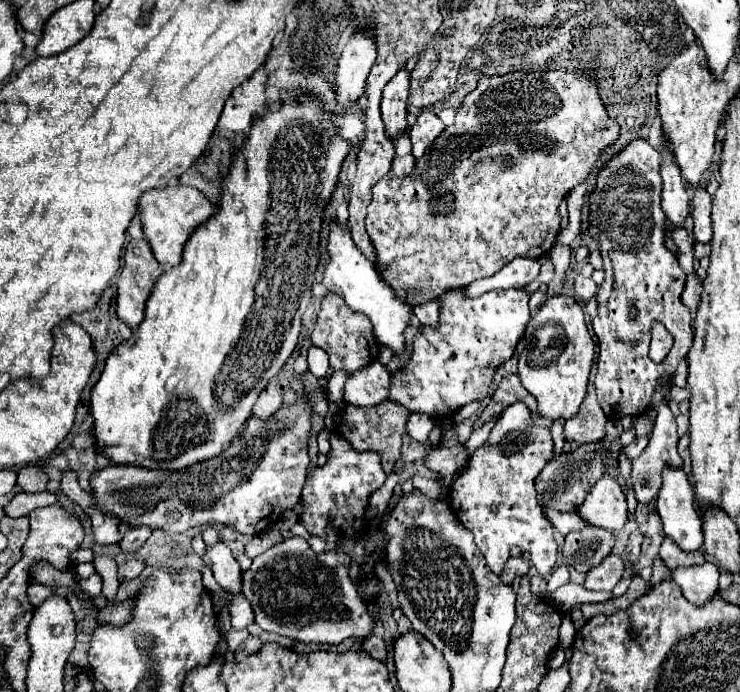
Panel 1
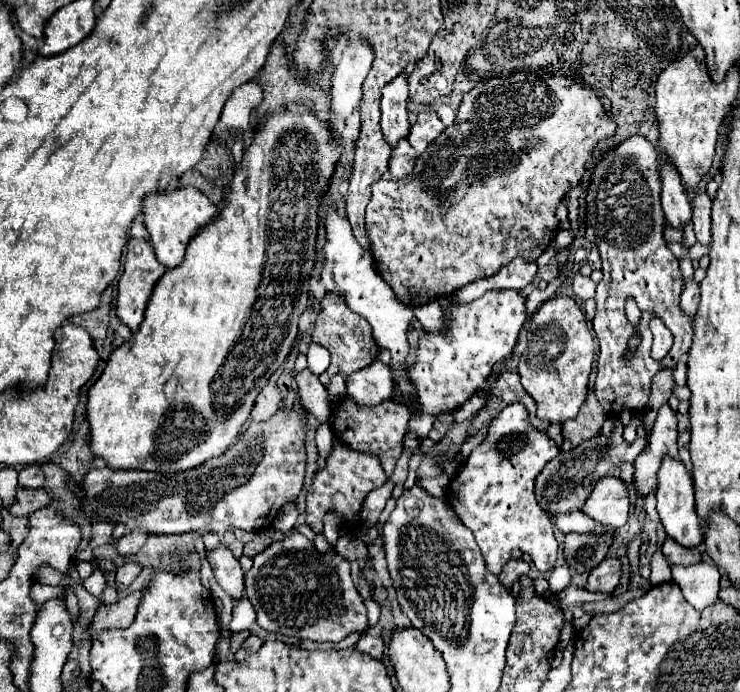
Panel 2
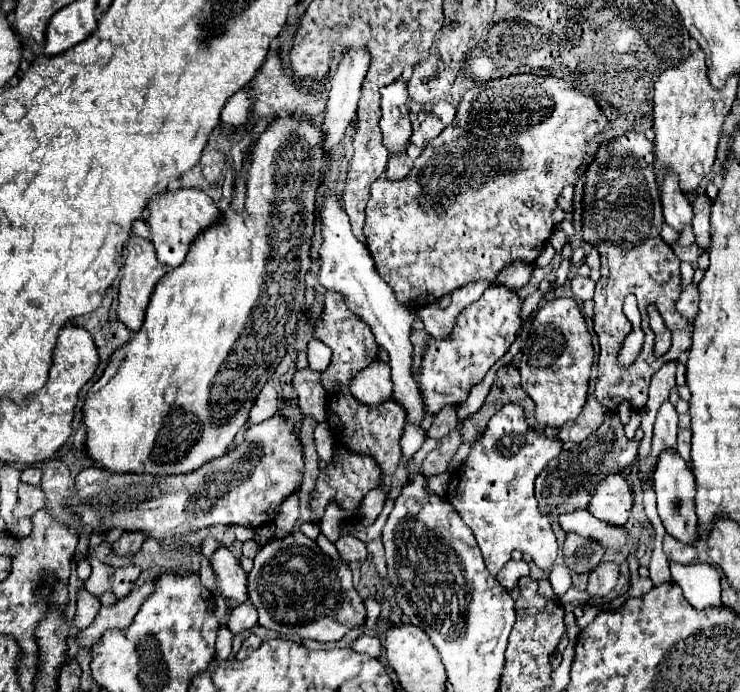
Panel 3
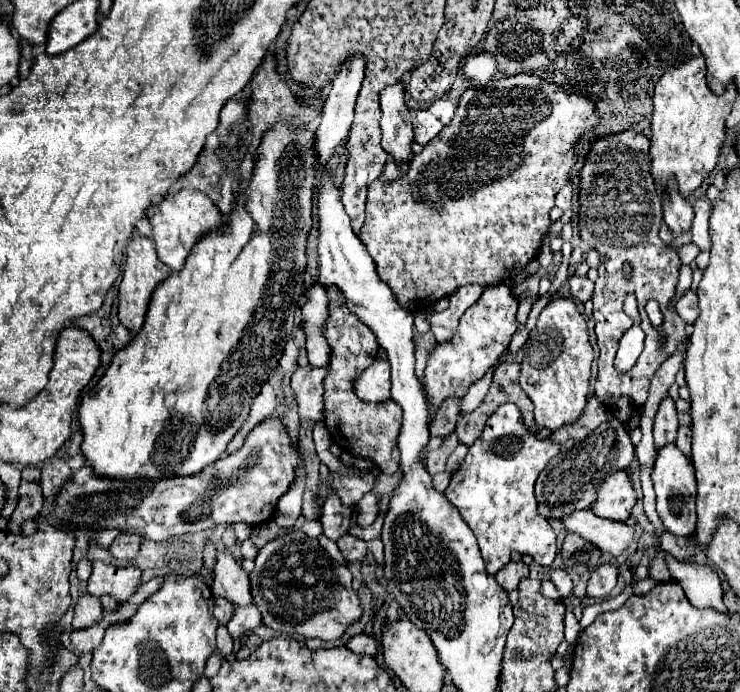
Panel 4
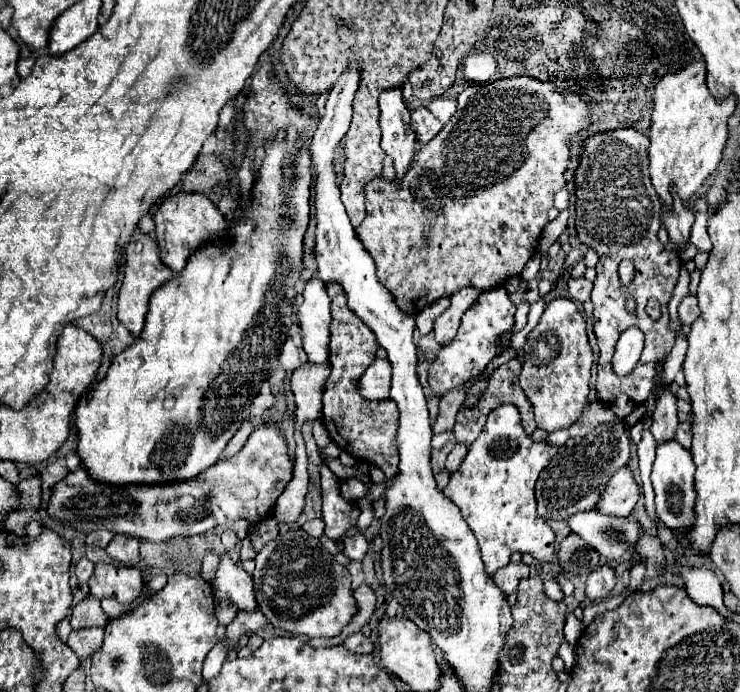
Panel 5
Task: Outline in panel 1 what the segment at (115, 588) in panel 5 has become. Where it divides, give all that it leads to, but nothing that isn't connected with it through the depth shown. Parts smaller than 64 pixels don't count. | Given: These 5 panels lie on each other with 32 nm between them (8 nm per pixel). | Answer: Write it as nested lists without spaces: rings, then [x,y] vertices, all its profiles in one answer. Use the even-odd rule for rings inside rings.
[[[134,558],[134,560],[126,562],[126,564],[120,564],[120,568],[118,568],[120,584],[128,584],[130,580],[138,578],[138,576],[140,576],[140,572],[142,572],[144,568],[146,568],[146,562],[144,562],[144,560],[140,560],[140,558]],[[92,574],[90,578],[76,576],[76,582],[78,582],[78,588],[88,596],[98,596],[102,590],[102,578],[98,574]]]

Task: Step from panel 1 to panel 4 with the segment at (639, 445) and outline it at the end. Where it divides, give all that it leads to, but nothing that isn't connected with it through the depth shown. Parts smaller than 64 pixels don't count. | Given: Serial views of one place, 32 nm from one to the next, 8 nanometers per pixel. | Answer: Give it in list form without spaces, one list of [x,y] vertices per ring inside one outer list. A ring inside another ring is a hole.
[[[616,416],[600,424],[586,440],[576,442],[572,450],[562,450],[540,472],[536,480],[538,512],[550,520],[560,520],[574,510],[588,510],[596,500],[596,492],[606,480],[606,476],[616,472],[616,468],[628,468],[634,458],[634,452],[636,446],[630,442],[624,424]]]

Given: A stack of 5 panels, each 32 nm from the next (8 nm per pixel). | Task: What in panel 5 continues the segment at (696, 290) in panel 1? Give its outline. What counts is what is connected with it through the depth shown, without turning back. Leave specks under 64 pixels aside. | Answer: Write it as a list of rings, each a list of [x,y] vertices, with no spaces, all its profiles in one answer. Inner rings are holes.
[[[688,294],[688,296],[680,302],[680,306],[678,306],[678,316],[680,316],[680,320],[682,320],[684,326],[692,324],[692,322],[700,316],[700,308],[698,308],[696,296]]]

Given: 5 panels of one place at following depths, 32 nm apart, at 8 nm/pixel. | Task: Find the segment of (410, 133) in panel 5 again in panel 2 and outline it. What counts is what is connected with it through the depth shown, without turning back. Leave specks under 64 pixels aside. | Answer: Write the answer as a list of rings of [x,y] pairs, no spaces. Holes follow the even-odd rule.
[[[400,74],[396,80],[382,88],[382,132],[392,148],[396,148],[396,144],[410,134],[406,104],[408,78],[406,74]]]

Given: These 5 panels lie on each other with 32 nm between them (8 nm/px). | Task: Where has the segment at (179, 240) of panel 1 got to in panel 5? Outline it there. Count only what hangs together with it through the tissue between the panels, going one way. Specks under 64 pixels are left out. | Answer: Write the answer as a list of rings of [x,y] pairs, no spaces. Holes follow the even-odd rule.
[[[178,192],[168,198],[164,198],[158,208],[152,214],[154,218],[154,232],[156,232],[156,244],[160,250],[160,260],[168,266],[180,272],[186,266],[186,260],[190,254],[200,248],[208,238],[212,236],[224,236],[228,230],[228,222],[224,220],[222,212],[212,204],[208,196],[202,192]]]

